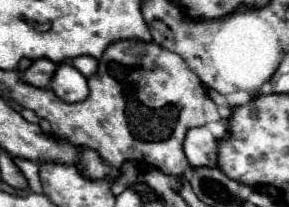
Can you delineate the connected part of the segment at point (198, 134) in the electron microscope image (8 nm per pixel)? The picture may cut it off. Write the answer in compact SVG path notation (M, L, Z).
M193 127L187 131L183 151L193 167L215 167L217 165L217 139L207 127Z

